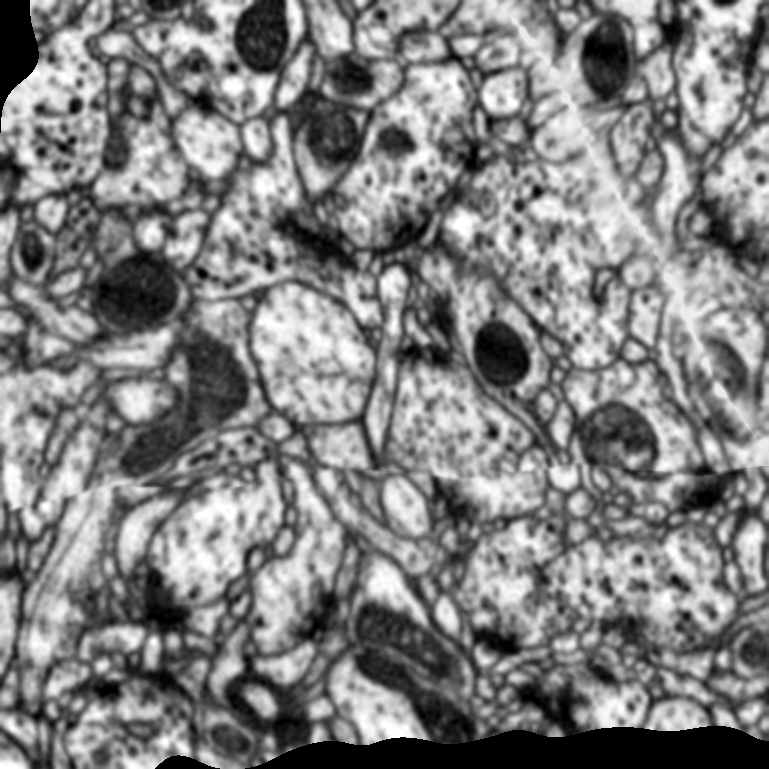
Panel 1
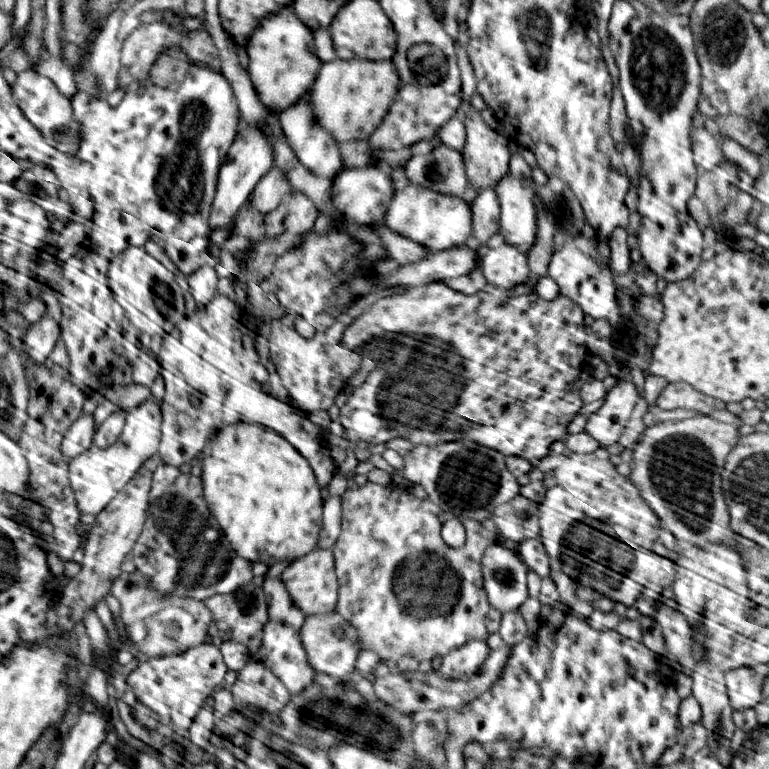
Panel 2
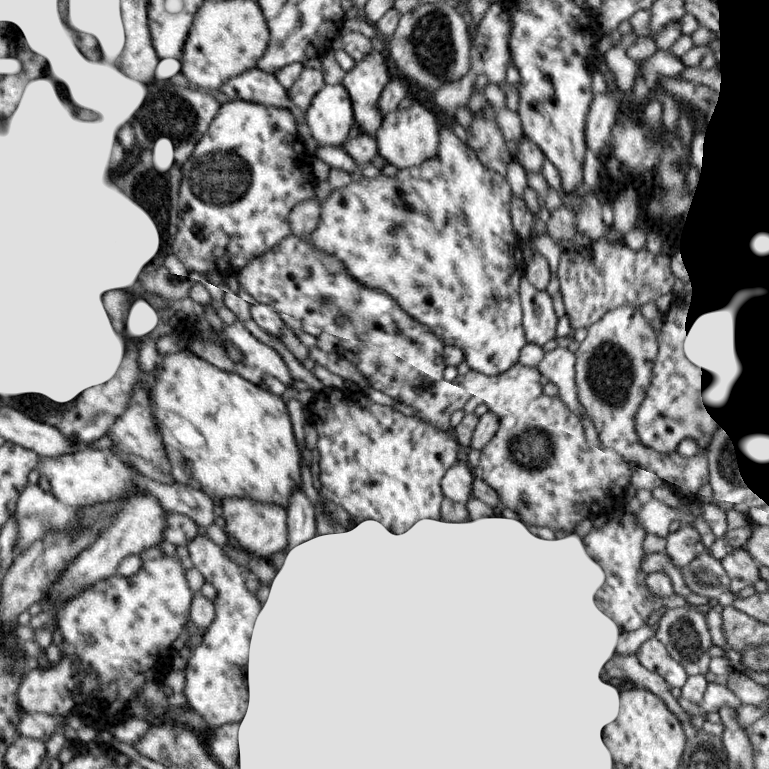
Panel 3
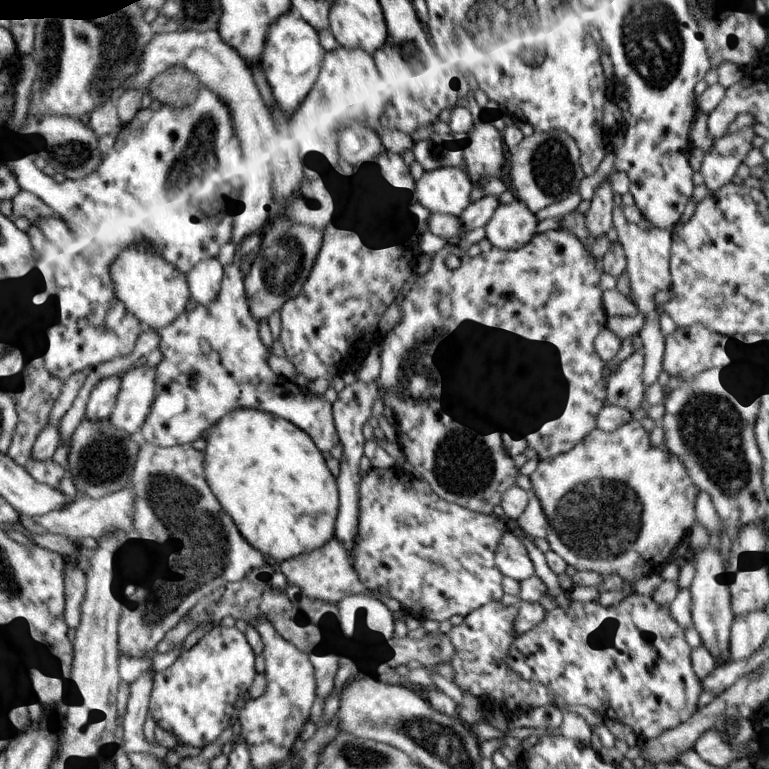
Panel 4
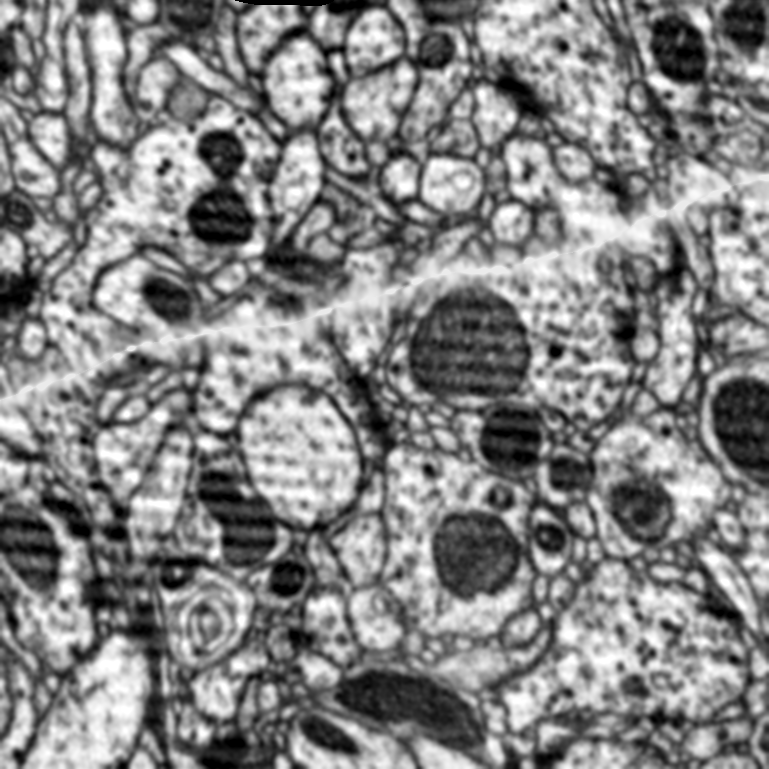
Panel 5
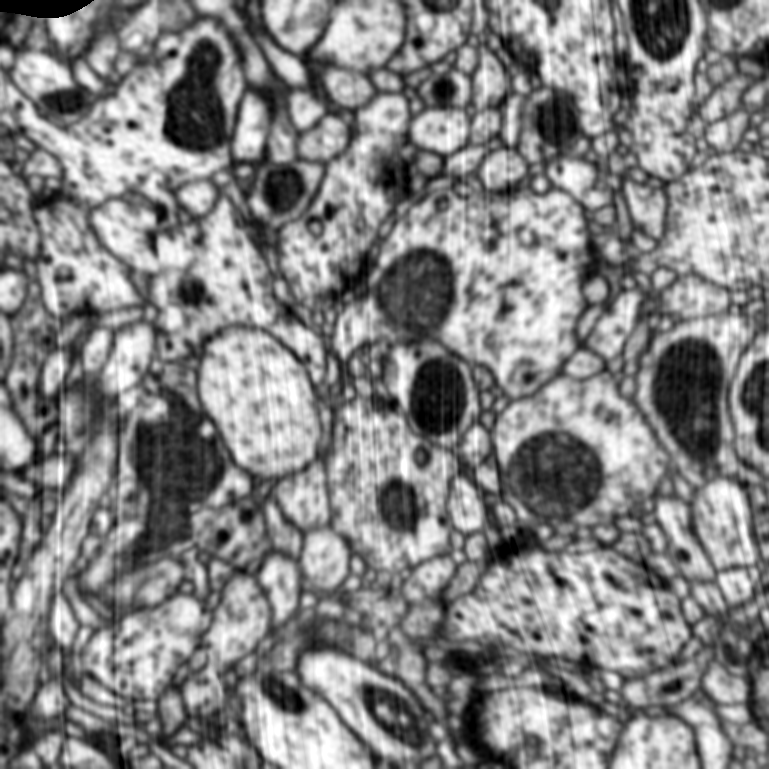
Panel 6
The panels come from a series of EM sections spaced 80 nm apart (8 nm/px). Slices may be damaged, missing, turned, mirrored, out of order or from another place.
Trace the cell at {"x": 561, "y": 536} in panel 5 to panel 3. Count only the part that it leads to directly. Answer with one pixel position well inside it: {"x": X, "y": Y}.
{"x": 457, "y": 484}

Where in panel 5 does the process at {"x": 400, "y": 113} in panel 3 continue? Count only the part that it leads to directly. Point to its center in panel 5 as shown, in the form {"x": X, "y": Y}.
{"x": 511, "y": 222}

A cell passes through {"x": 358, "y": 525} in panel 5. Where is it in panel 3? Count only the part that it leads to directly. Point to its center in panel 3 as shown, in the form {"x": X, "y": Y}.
{"x": 262, "y": 528}

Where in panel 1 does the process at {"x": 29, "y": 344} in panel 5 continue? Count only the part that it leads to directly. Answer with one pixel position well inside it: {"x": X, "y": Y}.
{"x": 51, "y": 213}

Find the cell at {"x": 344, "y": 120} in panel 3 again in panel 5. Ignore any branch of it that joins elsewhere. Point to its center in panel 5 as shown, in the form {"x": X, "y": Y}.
{"x": 452, "y": 186}

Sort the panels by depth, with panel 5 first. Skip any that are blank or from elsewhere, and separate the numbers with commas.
5, 2, 6, 4, 1, 3

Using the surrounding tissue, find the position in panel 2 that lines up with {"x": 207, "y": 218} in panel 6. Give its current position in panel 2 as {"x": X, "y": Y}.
{"x": 211, "y": 313}

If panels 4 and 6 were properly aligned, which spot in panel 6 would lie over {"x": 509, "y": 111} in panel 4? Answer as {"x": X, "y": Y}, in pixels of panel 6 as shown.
{"x": 522, "y": 56}

